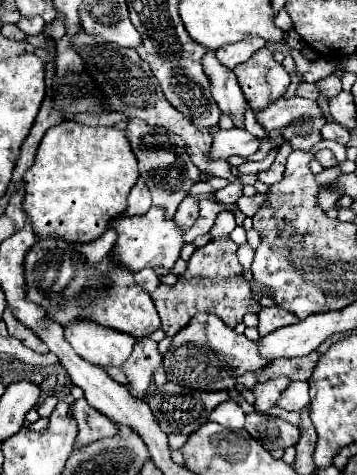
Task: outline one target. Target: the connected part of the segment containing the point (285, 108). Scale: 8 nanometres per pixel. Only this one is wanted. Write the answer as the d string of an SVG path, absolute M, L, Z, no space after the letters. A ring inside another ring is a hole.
M290 97L290 99L278 99L276 103L270 103L268 107L256 111L256 121L260 123L260 127L264 127L266 131L270 129L280 129L286 127L288 123L292 123L296 117L318 117L322 111L318 107L316 101L310 99L302 99L302 97Z

